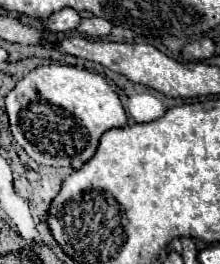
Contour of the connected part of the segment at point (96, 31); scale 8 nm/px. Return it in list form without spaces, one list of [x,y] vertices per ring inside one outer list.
[[[90,17],[90,19],[82,19],[78,31],[86,33],[90,37],[104,37],[104,35],[108,35],[112,31],[112,27],[114,25],[110,21],[106,21],[106,19],[102,19],[102,17]]]

